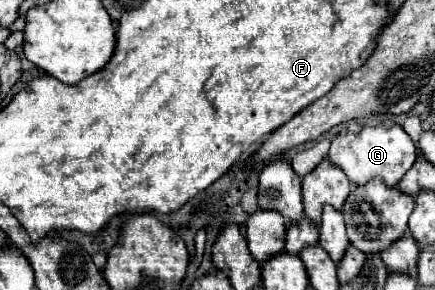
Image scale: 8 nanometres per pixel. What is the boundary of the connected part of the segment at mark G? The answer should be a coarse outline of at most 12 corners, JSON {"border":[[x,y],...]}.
{"border":[[401,126],[337,136],[327,158],[353,184],[395,188],[417,146]]}

